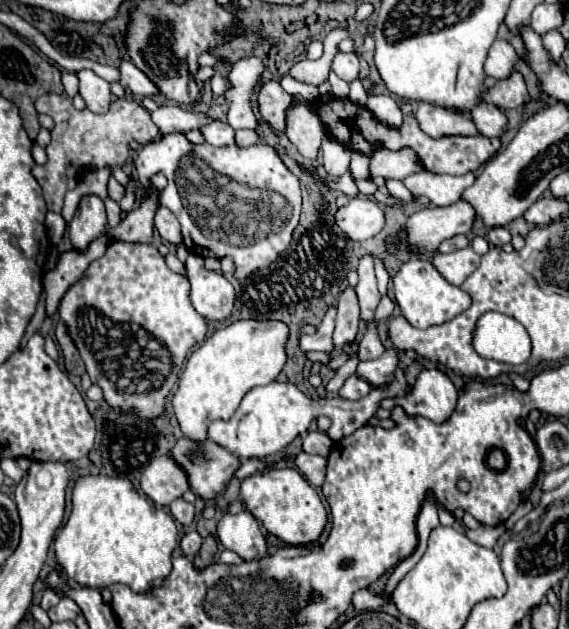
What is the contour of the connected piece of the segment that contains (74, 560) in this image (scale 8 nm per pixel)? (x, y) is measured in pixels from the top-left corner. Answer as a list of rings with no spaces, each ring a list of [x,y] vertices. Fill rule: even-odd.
[[[84,476],[76,482],[72,490],[72,514],[66,526],[56,536],[54,548],[58,564],[64,568],[66,576],[80,586],[88,588],[108,588],[112,584],[126,584],[132,592],[150,594],[156,580],[168,578],[172,570],[172,552],[178,544],[178,530],[174,518],[162,508],[154,506],[138,494],[132,484],[124,478],[108,476]]]

